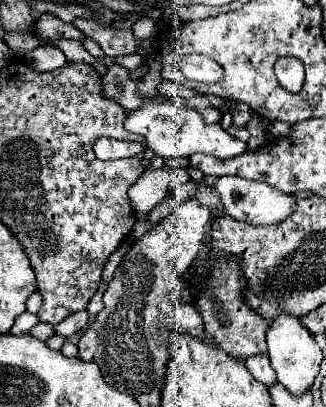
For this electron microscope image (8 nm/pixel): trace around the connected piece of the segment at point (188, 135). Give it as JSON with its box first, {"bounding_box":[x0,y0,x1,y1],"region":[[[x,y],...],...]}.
{"bounding_box":[126,56,246,160],"region":[[[150,56],[147,64],[149,71],[142,78],[140,88],[146,88],[146,98],[152,98],[152,100],[148,100],[140,110],[128,114],[128,118],[126,118],[126,130],[128,132],[142,134],[146,138],[146,146],[156,156],[162,156],[162,158],[190,156],[194,152],[202,152],[202,154],[210,154],[218,160],[230,160],[230,158],[234,158],[246,150],[246,142],[236,140],[234,136],[224,132],[220,124],[206,124],[196,110],[184,108],[182,100],[173,101],[161,95],[157,90],[162,81],[161,62],[156,56]]]}

